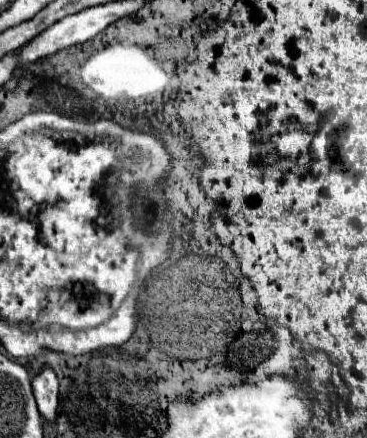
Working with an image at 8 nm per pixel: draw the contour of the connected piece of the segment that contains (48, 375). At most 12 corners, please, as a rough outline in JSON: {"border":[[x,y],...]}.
{"border":[[44,365],[32,379],[42,417],[52,421],[58,409],[58,377]]}

